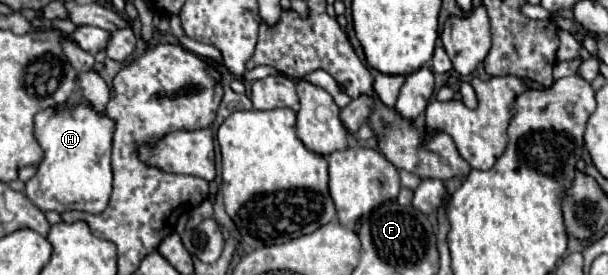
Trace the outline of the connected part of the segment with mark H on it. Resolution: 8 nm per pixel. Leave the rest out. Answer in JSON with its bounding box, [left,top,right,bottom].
[27,102,113,214]

